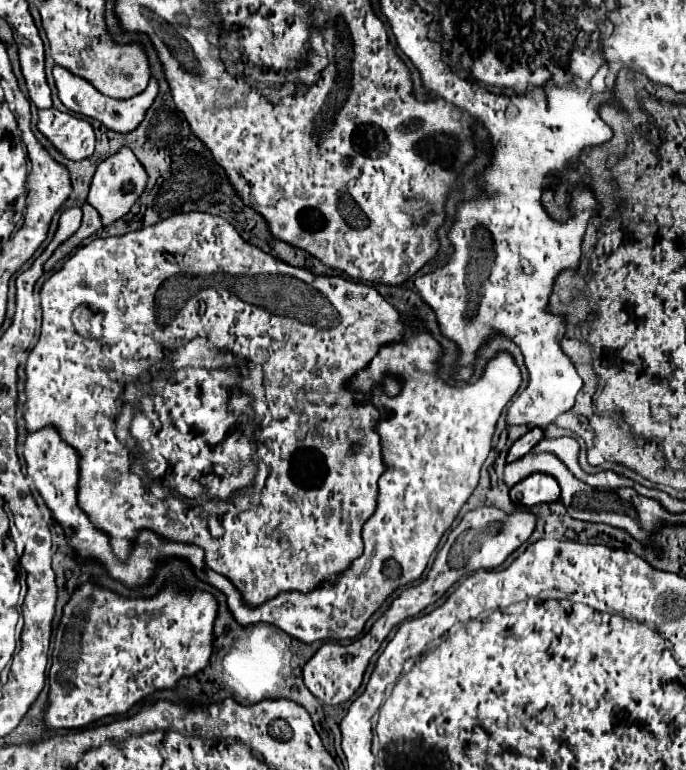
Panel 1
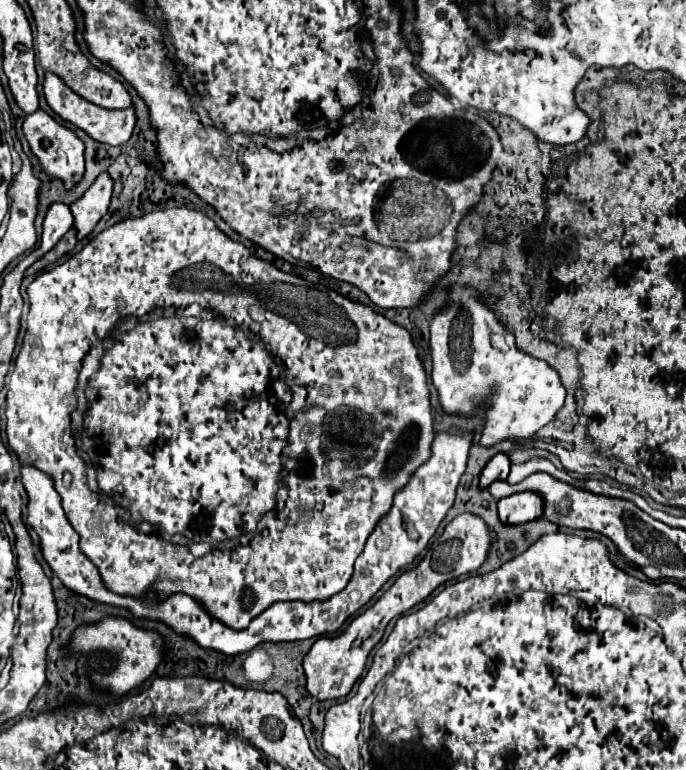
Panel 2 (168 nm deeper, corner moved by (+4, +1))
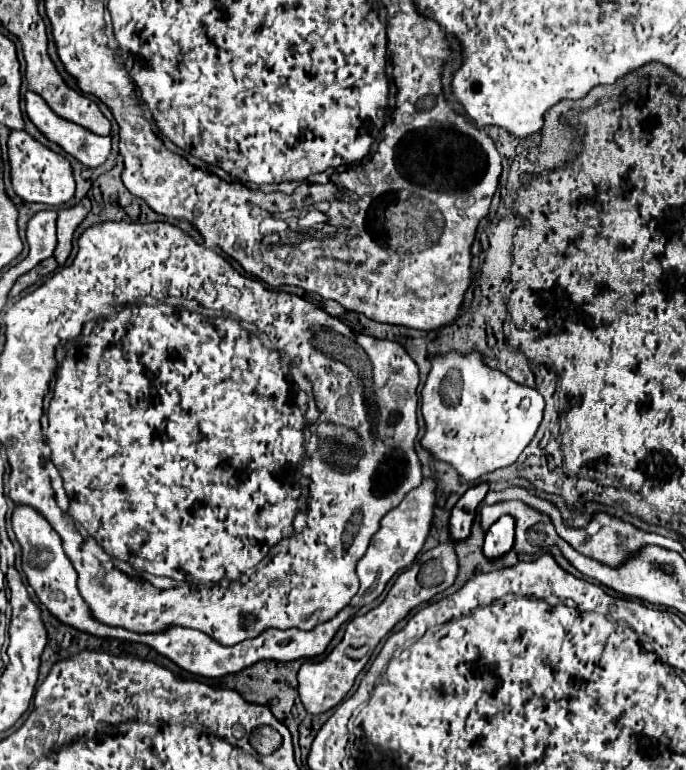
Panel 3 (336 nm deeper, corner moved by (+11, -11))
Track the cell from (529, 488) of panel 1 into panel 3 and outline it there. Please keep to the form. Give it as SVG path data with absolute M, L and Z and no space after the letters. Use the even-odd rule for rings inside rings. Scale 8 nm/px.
M501 516L485 534L483 552L487 558L497 558L507 554L513 548L515 540L515 524L511 516Z

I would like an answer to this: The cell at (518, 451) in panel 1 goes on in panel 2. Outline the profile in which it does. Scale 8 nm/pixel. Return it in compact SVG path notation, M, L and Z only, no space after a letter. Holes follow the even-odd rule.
M496 454L480 474L480 488L488 488L496 480L504 480L510 472L510 460L506 454Z

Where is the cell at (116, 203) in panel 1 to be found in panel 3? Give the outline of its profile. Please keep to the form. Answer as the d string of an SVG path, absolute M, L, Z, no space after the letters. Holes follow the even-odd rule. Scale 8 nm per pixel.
M83 198L77 206L65 208L65 210L59 212L59 218L57 218L57 248L55 248L55 258L57 258L59 266L63 266L65 260L69 258L69 254L73 250L73 234L89 212L91 212L91 200L89 198Z

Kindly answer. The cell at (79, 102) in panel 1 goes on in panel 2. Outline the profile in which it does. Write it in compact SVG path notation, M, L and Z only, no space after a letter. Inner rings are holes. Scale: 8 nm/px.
M50 72L44 76L44 98L48 106L66 122L74 124L76 128L84 130L92 140L108 146L122 146L130 140L132 130L134 130L134 108L120 110L120 112L108 112L106 108L96 108L94 104L88 104L84 98L76 96L58 76L52 76Z

